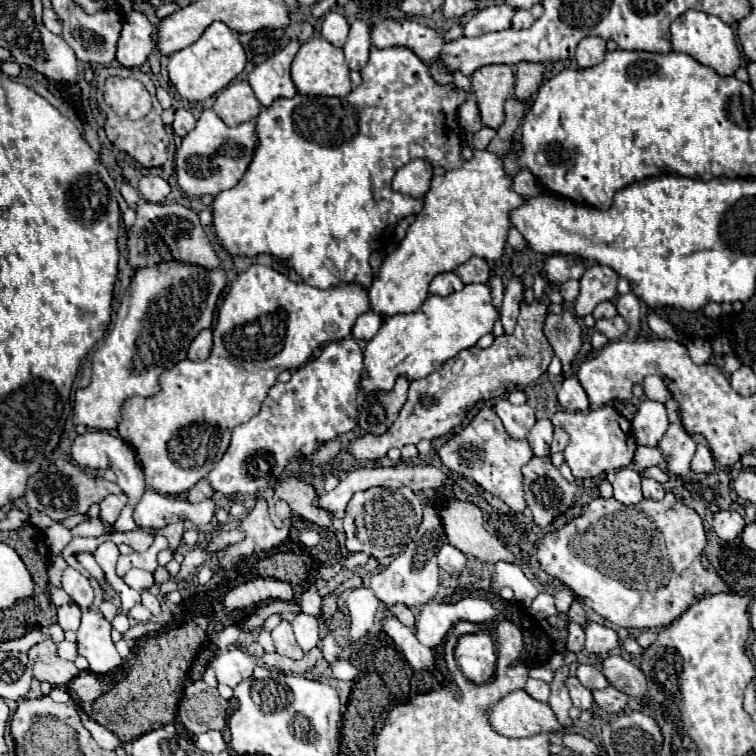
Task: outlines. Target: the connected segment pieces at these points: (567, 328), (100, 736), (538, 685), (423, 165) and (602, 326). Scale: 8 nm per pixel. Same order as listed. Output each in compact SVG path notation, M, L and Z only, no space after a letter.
M568 311L562 315L548 315L544 321L544 333L554 347L556 357L562 361L562 375L570 371L570 363L582 345L582 327Z
M86 715L82 717L82 723L84 723L84 727L90 731L90 735L94 737L94 741L96 741L100 747L104 747L104 749L108 749L108 751L114 751L114 749L120 747L120 739L118 739L110 729L106 729L106 727L102 727L100 723L88 719Z
M528 679L524 691L530 697L534 697L536 701L548 701L548 697L550 697L550 685L544 681L538 681L538 679Z
M414 159L402 169L398 169L392 181L392 189L408 197L424 197L426 191L430 189L430 181L432 181L432 165L422 159Z
M612 317L612 319L600 319L600 321L596 321L596 325L594 325L594 331L598 331L598 333L604 333L608 339L618 339L618 337L622 337L624 333L626 333L626 329L628 329L628 323L622 319L622 317Z

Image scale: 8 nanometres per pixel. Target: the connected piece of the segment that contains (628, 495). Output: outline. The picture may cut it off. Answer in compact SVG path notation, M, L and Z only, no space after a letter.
M624 467L616 471L616 481L614 485L614 499L624 503L624 505L636 505L642 501L642 491L640 491L640 473L632 467Z

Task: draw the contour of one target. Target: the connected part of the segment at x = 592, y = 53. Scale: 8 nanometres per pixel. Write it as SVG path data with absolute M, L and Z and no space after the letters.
M584 37L578 43L576 61L580 69L588 69L588 67L602 63L604 55L606 55L606 41L600 37Z

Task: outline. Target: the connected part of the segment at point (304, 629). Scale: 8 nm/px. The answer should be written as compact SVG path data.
M300 613L300 615L296 615L292 619L292 627L294 627L296 641L298 641L298 645L300 645L300 649L304 653L308 653L312 647L318 645L318 641L320 641L320 625L318 625L316 617Z

